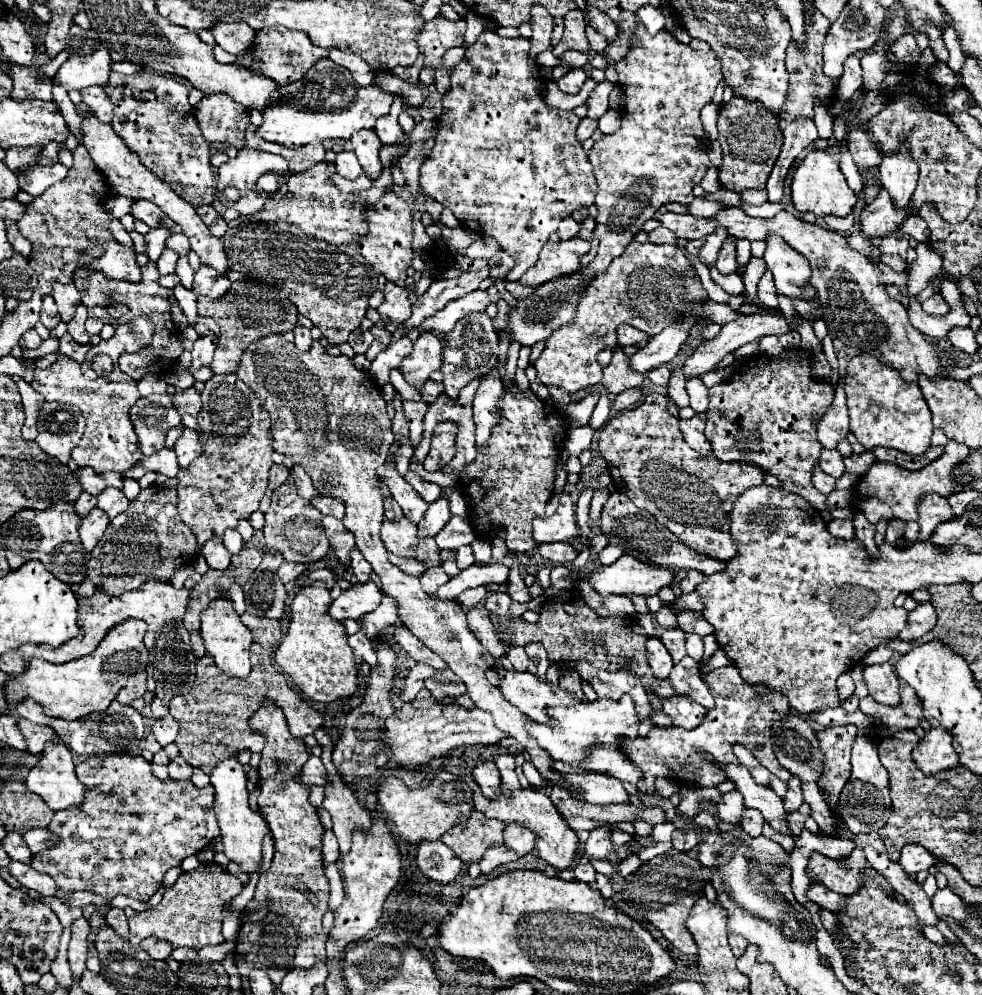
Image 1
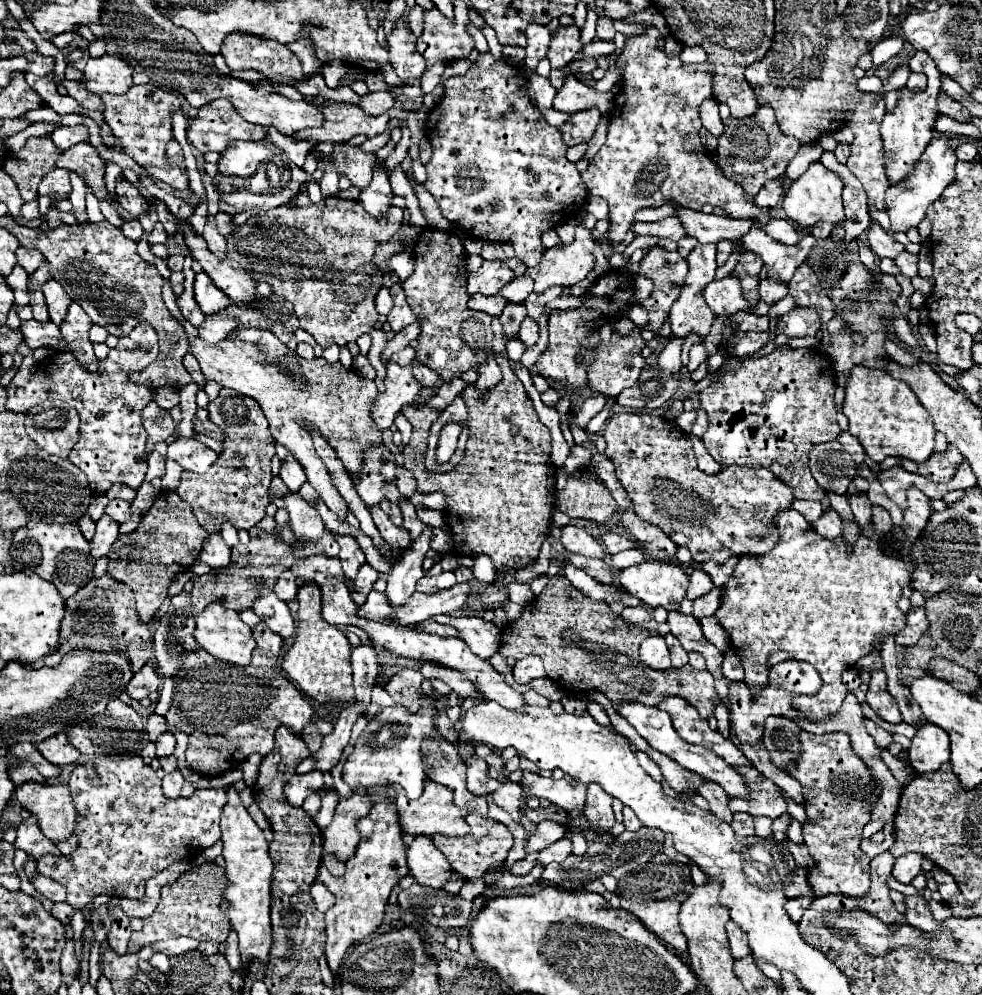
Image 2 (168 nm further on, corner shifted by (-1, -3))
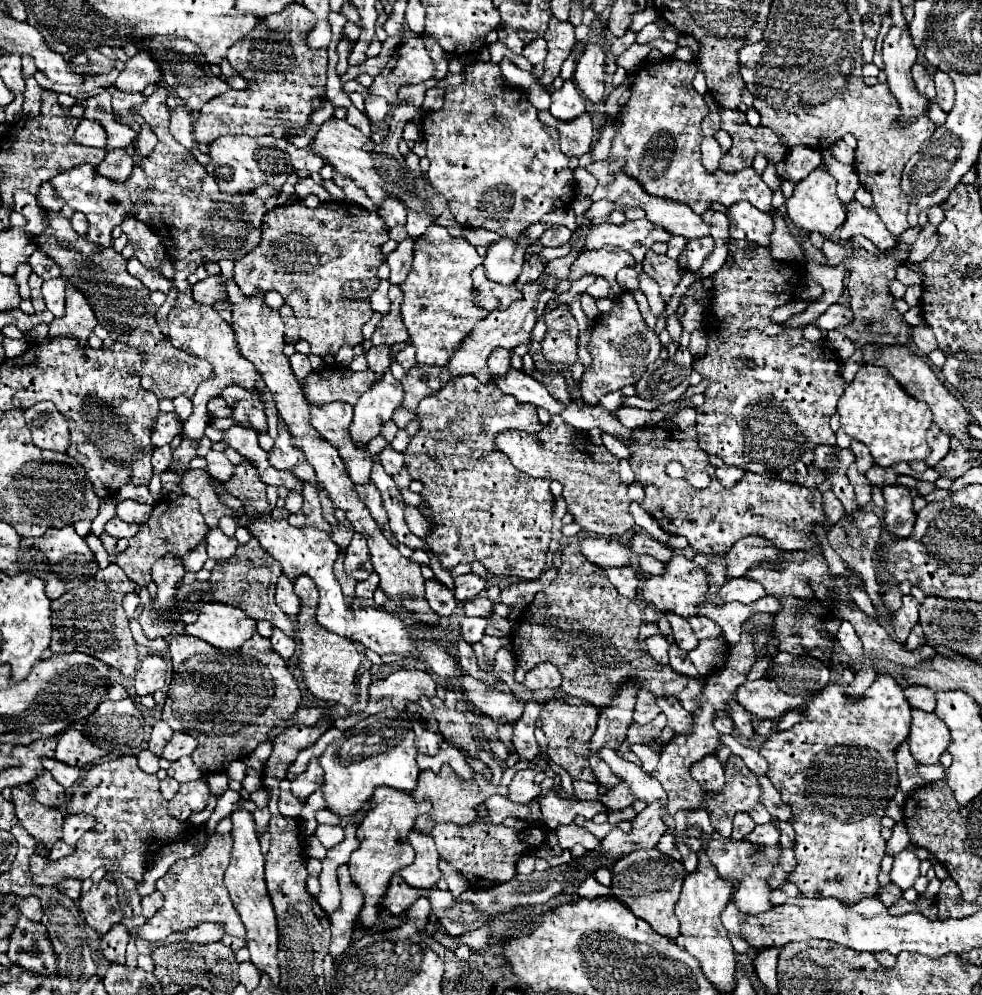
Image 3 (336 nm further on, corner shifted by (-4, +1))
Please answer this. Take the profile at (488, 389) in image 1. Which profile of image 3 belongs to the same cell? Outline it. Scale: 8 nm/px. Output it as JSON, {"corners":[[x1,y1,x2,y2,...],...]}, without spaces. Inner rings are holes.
{"corners":[[492,350,490,358,488,358,488,368,490,368,492,380,504,378,506,372,510,370,510,352,508,350]]}

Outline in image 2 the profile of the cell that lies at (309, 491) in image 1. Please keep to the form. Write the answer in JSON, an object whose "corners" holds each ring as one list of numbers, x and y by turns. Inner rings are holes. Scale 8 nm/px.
{"corners":[[291,454,285,456,285,460,281,464,281,474,279,476,281,476,281,480,287,484,287,488,291,492,297,492,301,488,301,484,305,482,305,470]]}

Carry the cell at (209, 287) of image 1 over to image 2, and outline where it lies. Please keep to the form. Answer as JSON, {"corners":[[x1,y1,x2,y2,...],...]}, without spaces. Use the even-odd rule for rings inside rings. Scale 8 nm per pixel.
{"corners":[[205,272,195,276,195,300,203,314,213,314,231,306,231,302,227,302,227,298,219,294,219,288,211,282,211,278,207,278]]}

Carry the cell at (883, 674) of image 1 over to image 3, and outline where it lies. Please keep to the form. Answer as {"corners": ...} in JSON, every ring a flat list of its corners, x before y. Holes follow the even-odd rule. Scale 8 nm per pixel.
{"corners":[[880,672,878,678,874,680,874,684,870,686,868,694,864,700,854,702,846,698,843,687,838,684,828,684,820,694,816,694,804,708,806,712,806,720,798,722,796,726,792,726,790,730,784,730,784,732,772,732,768,736,768,740,760,746,760,754,768,760,768,778,772,780,772,784,776,786,776,790,782,794,782,800,786,804,790,804,792,808,792,826,796,830,796,860,798,860,798,866,796,870,790,874,790,882,794,882,800,892,806,896,806,898,838,898,842,900,844,904,854,904,854,902,860,902,862,898,872,898,878,894,878,872,880,872,880,862,884,858,886,851,886,841,880,836,880,818,884,816,884,808,888,806,888,802,894,798,894,792,896,792,896,786,898,786,898,774,896,774,896,762,894,762,894,750,896,746,908,736,908,730,910,730,910,704,906,702,906,698,902,696,902,688,900,684,890,676,890,674,884,674]]}

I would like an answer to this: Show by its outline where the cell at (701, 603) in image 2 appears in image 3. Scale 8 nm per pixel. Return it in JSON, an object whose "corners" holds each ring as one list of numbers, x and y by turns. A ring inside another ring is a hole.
{"corners":[[734,578,734,580,728,580,718,592,716,592,716,598,720,598,722,602,742,602,742,604,750,604,750,602,756,602,758,598,766,596,764,592,764,586,758,584,758,582,752,582,748,578]]}

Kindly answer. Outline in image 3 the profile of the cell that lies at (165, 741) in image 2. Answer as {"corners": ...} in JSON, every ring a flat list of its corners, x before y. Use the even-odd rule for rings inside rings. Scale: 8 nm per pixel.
{"corners":[[174,732,172,738,170,738,170,742,162,750,162,758,174,762,174,760,178,760,182,756,190,756,194,752,194,746,198,746,198,742,190,734]]}

